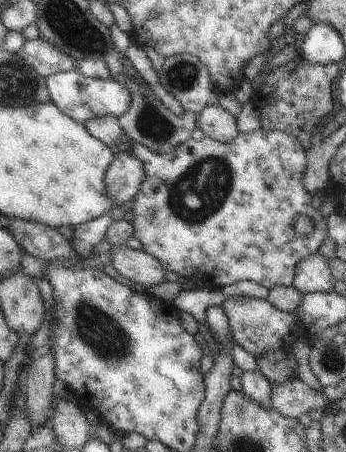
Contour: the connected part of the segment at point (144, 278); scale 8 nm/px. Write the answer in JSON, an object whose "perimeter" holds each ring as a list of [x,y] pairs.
{"perimeter":[[[125,244],[116,245],[111,249],[110,265],[113,265],[114,269],[128,280],[148,288],[165,281],[166,270],[152,255],[142,250],[133,250]]]}

